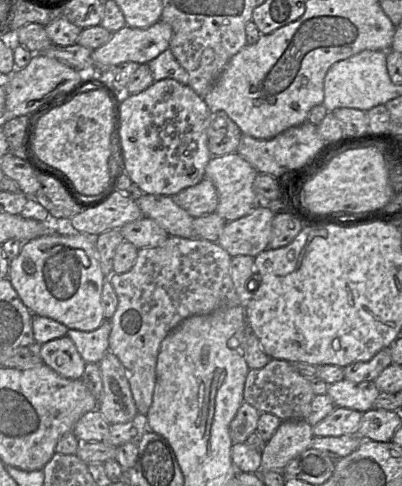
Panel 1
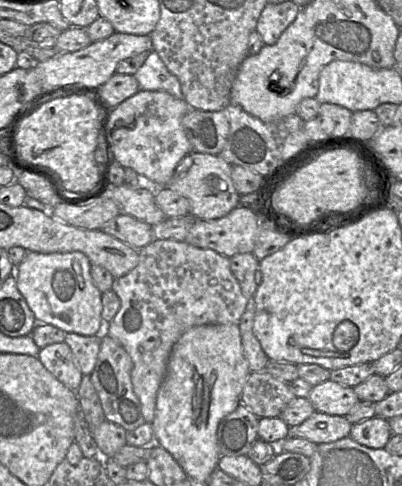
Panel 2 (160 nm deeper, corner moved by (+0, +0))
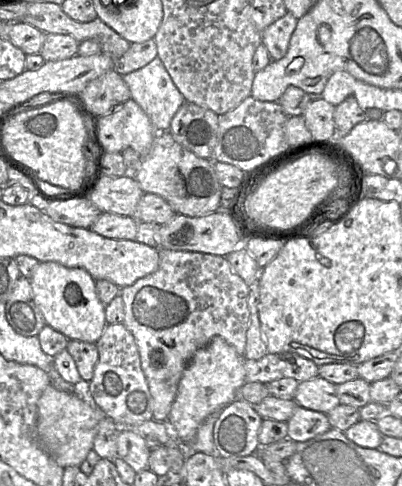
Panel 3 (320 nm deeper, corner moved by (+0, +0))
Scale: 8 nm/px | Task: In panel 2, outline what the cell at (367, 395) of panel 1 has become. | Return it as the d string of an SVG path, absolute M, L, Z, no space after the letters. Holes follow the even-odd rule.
M331 379L313 386L307 399L315 411L338 416L346 416L359 402L352 387Z

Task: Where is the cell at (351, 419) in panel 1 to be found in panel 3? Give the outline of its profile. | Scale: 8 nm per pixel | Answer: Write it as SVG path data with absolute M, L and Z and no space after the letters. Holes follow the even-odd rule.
M297 406L287 421L288 437L295 442L305 442L331 429L325 413Z

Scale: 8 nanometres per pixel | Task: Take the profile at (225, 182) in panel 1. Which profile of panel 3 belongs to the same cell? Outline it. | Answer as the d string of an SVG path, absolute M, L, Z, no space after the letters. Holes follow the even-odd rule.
M158 131L148 153L142 157L142 164L135 176L144 193L162 197L175 214L189 217L205 216L220 207L221 185L213 161L203 159L179 144L169 131Z

